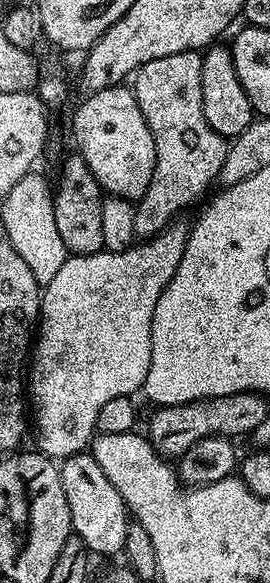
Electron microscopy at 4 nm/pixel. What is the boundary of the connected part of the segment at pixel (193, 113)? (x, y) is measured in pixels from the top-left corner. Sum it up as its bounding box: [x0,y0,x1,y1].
[131,52,229,238]

